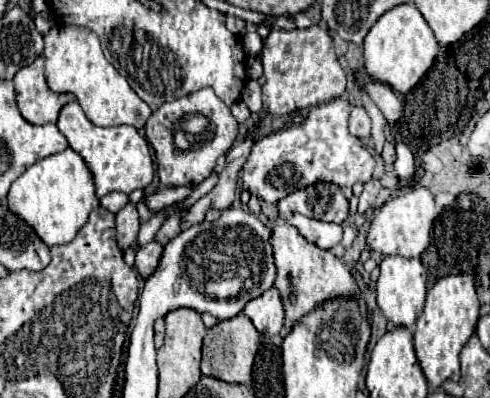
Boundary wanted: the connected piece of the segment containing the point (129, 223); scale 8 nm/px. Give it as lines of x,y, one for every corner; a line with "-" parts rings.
128,202
116,214
116,244
122,252
126,252
134,244
138,228
140,228
140,220
138,220
136,206
132,202

